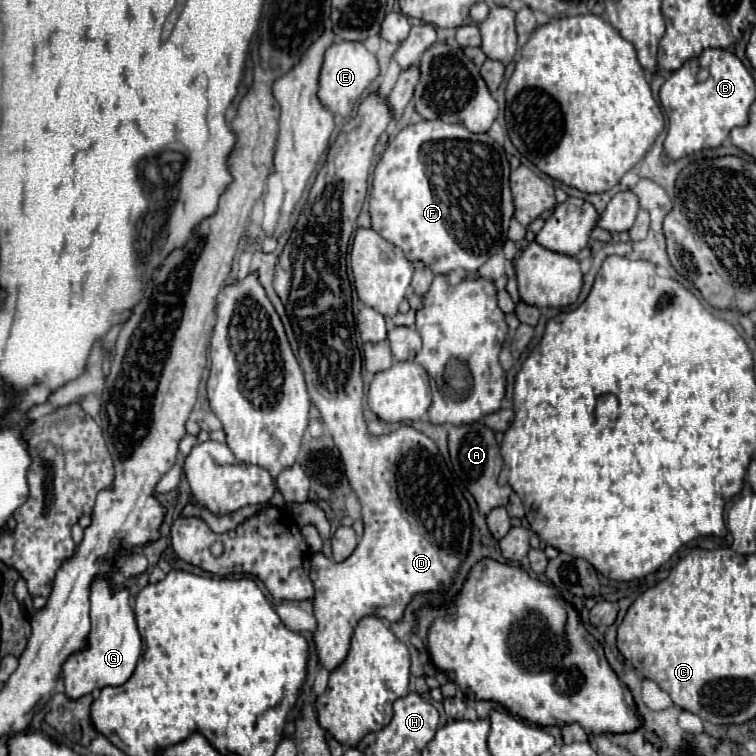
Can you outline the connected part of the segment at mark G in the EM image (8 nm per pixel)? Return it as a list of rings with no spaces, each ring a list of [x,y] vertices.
[[[96,576],[90,584],[90,622],[92,630],[86,638],[86,648],[70,654],[62,666],[62,680],[68,698],[80,698],[94,688],[124,684],[132,676],[142,654],[142,638],[130,608],[128,588],[118,588],[108,578]]]

